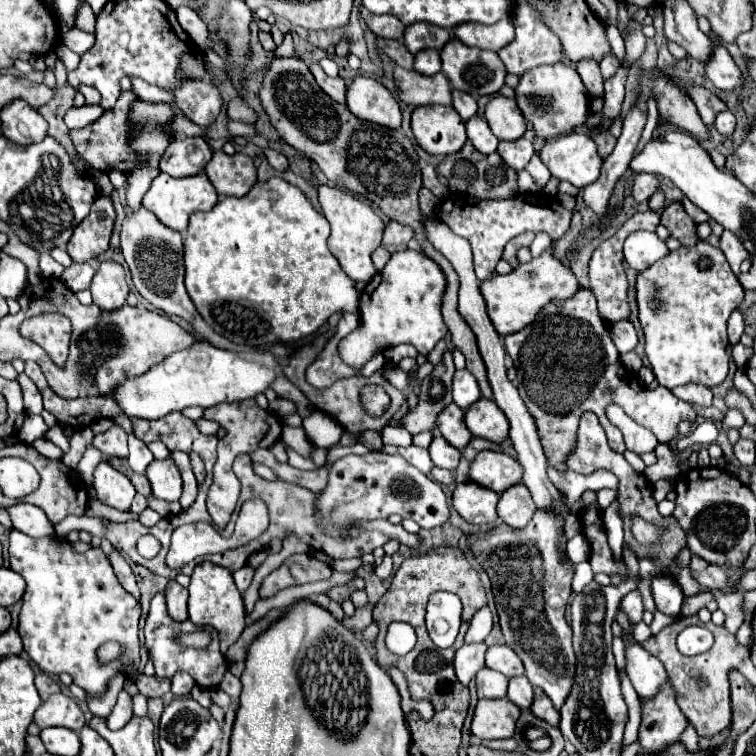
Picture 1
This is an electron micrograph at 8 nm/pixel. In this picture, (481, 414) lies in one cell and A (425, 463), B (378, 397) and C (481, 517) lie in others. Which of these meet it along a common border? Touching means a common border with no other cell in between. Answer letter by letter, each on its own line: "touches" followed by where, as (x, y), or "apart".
A: apart
B: apart
C: apart

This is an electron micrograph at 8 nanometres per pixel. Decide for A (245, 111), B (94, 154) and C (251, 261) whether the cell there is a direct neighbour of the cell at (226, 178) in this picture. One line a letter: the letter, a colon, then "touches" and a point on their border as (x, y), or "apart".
A: apart
B: apart
C: touches (241, 195)

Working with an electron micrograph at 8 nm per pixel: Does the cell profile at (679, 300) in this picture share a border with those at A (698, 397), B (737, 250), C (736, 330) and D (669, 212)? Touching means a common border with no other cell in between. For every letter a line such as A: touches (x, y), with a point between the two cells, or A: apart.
A: touches (692, 383)
B: touches (727, 261)
C: touches (727, 325)
D: touches (689, 245)

